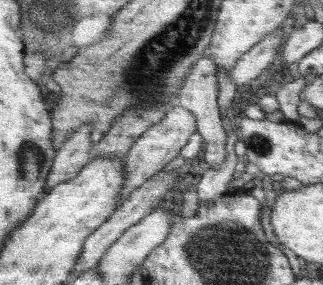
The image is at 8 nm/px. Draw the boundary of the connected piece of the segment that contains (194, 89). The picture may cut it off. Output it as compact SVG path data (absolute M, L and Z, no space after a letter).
M202 56L184 80L184 85L180 89L180 97L178 97L179 105L198 117L198 134L201 134L203 138L204 152L206 153L204 160L210 168L218 168L218 166L224 165L227 158L225 147L228 135L226 135L226 127L223 124L225 115L222 115L218 108L217 71L215 62Z

